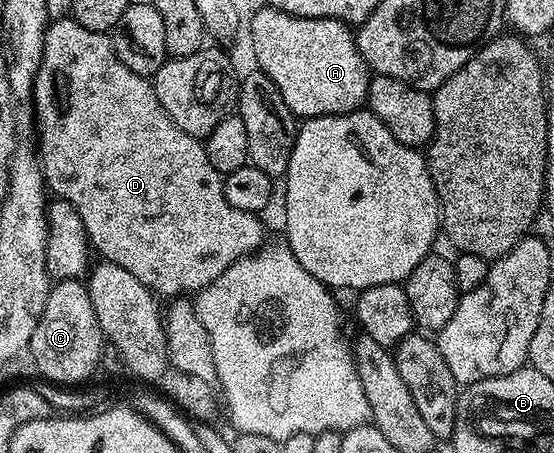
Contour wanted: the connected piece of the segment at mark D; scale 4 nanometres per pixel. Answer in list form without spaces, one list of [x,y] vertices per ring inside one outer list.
[[[71,18],[52,20],[48,29],[44,31],[42,62],[34,78],[30,104],[34,109],[34,147],[40,157],[40,169],[44,175],[47,191],[59,199],[68,200],[70,206],[78,210],[78,218],[82,218],[82,226],[88,235],[89,245],[95,251],[97,248],[105,261],[116,263],[134,274],[134,277],[144,283],[157,297],[180,298],[185,294],[199,294],[236,260],[242,259],[243,256],[251,256],[265,243],[261,217],[255,212],[238,210],[230,206],[230,202],[226,202],[224,176],[218,170],[214,170],[214,166],[210,166],[210,158],[203,143],[197,137],[186,134],[186,130],[179,128],[170,118],[170,114],[166,114],[162,102],[158,102],[158,94],[152,89],[149,77],[134,74],[134,70],[130,70],[120,61],[109,33],[86,30],[86,26]]]

